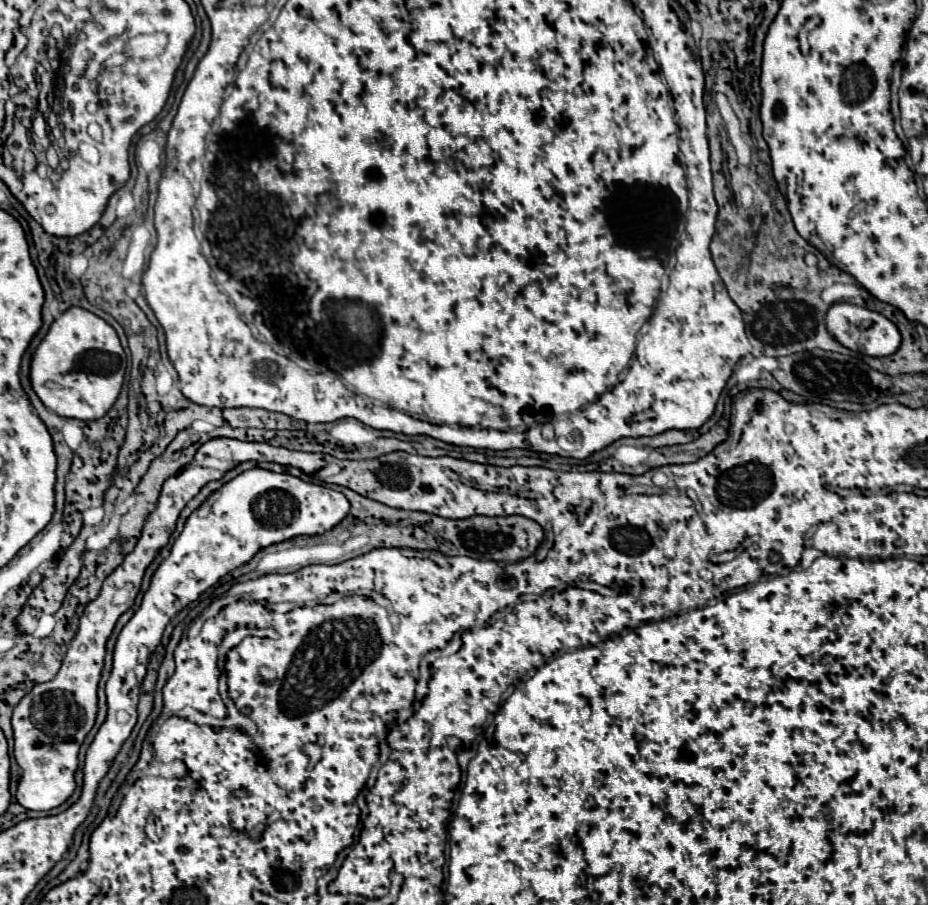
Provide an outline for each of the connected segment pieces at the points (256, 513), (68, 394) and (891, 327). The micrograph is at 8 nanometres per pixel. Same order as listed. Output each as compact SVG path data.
M250 469L222 485L218 491L214 491L184 523L184 531L178 535L174 541L170 555L158 565L150 579L150 589L144 593L142 605L138 611L132 615L132 619L124 625L124 629L118 635L116 647L114 647L114 663L112 663L112 673L110 679L106 681L106 697L108 697L108 717L104 725L98 729L88 753L86 753L86 763L84 763L84 787L80 795L80 805L90 809L94 803L94 795L98 789L98 783L102 777L108 773L114 757L118 755L122 743L128 739L130 731L136 725L136 705L138 705L138 695L140 695L140 683L146 677L146 667L150 661L150 655L154 653L156 645L162 639L164 627L170 623L170 619L184 609L188 603L196 601L200 593L204 593L208 587L212 587L220 577L226 573L234 571L236 567L248 563L260 549L298 537L298 535L322 535L336 527L350 511L348 499L322 485L306 483L298 477L292 477L288 473L272 473L266 469Z
M70 307L50 327L30 361L30 383L46 409L60 417L94 421L114 405L126 369L116 331L94 313Z
M834 303L826 313L826 327L844 347L872 357L888 357L896 353L902 341L898 327L890 319L886 319L876 311L870 311L866 307L852 305L852 303Z

